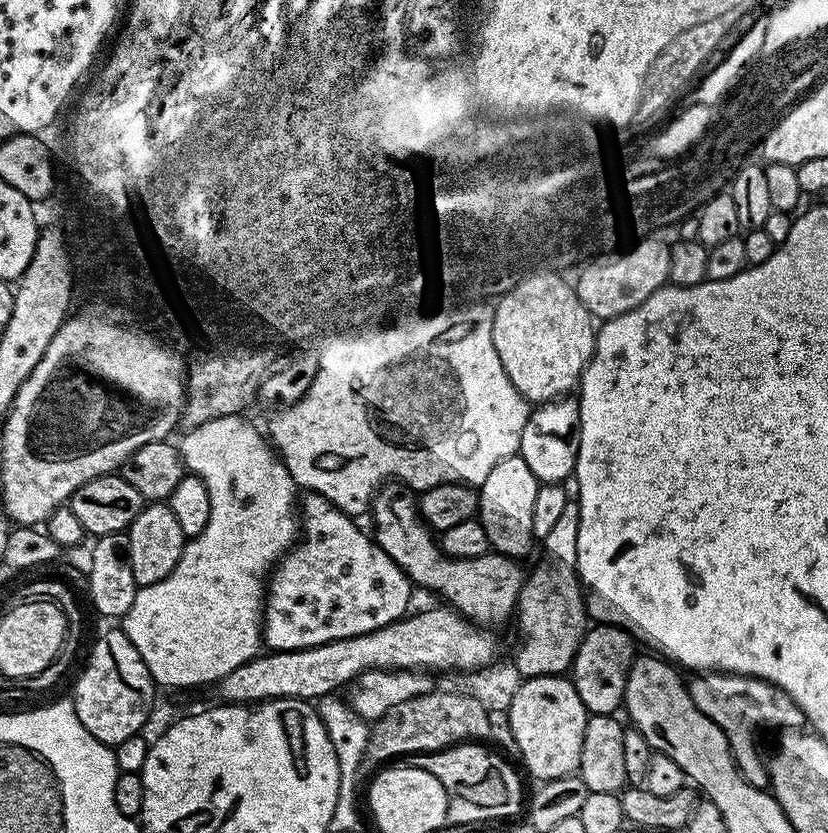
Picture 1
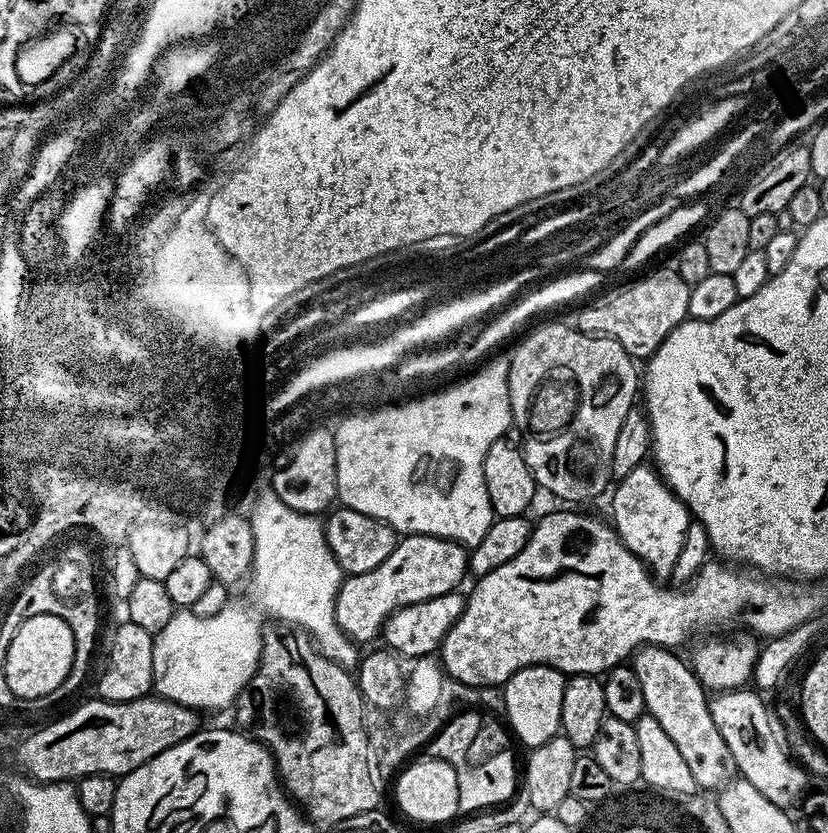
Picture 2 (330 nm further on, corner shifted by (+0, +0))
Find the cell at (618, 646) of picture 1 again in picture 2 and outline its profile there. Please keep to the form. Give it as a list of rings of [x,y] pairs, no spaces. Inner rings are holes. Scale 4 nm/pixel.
[[[652,466],[630,470],[630,474],[626,474],[626,478],[619,481],[615,487],[611,489],[613,492],[610,523],[616,530],[617,538],[626,546],[626,550],[630,550],[630,554],[634,554],[648,567],[648,571],[657,581],[667,581],[674,570],[674,562],[678,562],[678,554],[682,554],[682,542],[686,542],[686,530],[690,523],[687,506],[668,489],[668,485],[661,480],[660,473]]]

